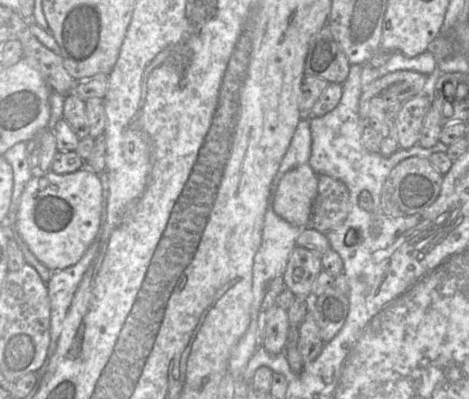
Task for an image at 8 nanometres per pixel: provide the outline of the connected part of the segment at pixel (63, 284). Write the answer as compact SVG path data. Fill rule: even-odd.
M100 222L97 236L82 258L73 266L61 271L54 271L47 283L51 306L51 341L48 349L50 358L56 351L58 341L61 340L60 335L63 329L64 320L67 316L75 293L84 274L99 251L102 235L103 227Z

